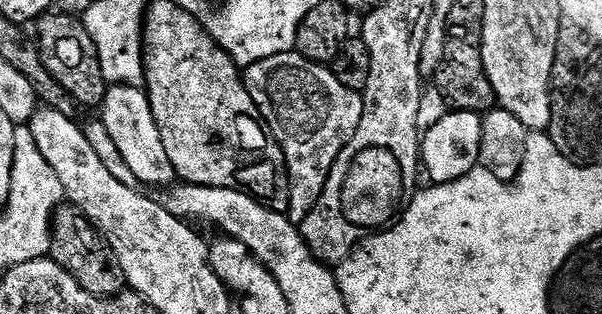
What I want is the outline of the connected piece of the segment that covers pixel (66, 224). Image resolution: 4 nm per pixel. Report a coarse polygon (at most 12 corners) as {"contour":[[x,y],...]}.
{"contour":[[59,206],[49,258],[99,297],[127,290],[120,261],[79,207]]}

